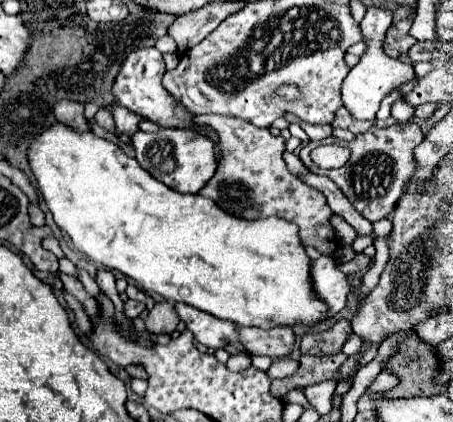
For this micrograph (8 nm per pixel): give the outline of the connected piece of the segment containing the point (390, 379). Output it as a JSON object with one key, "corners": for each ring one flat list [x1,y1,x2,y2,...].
{"corners":[[381,371,381,373,375,377,375,381,367,387,365,393,369,393,369,391,379,391,379,393,383,393,383,391,391,389,393,385,397,385,397,377,395,377,391,371]]}

